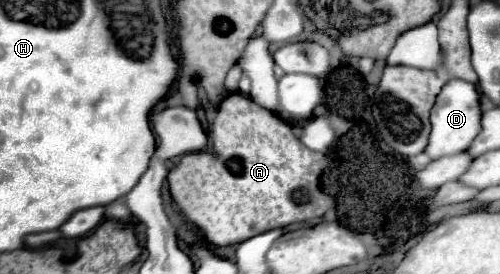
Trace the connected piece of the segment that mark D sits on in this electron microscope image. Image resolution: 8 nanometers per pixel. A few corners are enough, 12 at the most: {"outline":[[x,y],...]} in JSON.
{"outline":[[452,79],[432,109],[426,153],[466,151],[480,125],[476,85]]}

